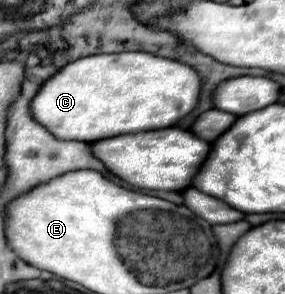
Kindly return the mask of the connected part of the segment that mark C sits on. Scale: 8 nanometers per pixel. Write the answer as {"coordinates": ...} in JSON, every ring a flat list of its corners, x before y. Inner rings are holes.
{"coordinates":[[148,52,78,58,50,76,30,102,30,114,60,140,94,142,126,132,170,128,196,108,200,76,188,64]]}

